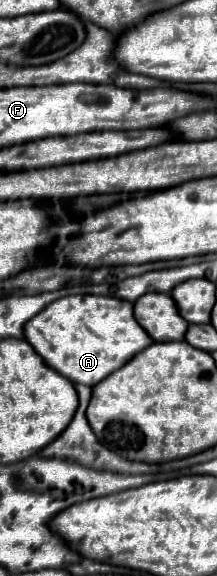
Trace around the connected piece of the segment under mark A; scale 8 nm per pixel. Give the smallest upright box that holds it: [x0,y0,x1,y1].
[24,295,152,385]

